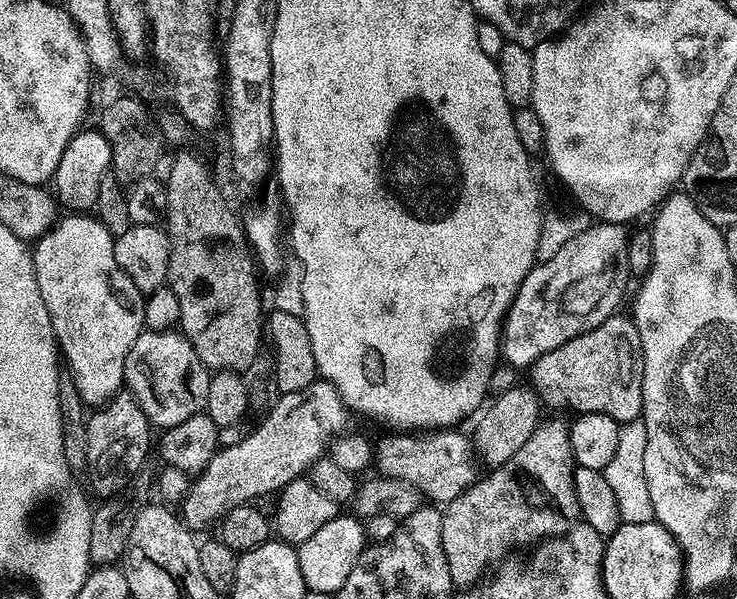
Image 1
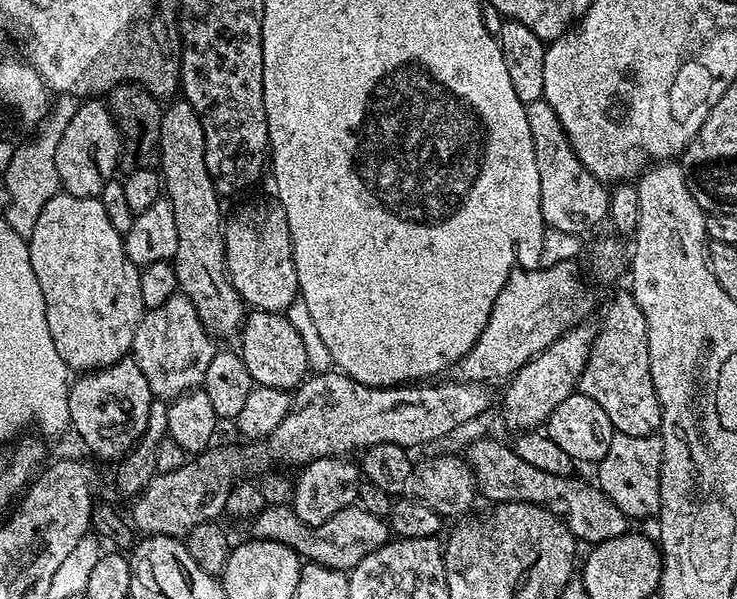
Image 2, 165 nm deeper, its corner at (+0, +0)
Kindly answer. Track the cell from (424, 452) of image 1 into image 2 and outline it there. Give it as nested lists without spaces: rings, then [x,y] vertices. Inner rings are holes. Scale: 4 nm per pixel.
[[[484,438],[473,443],[467,449],[469,468],[477,483],[484,489],[491,503],[530,503],[547,506],[553,513],[564,520],[572,536],[581,543],[590,542],[595,546],[612,537],[624,535],[630,528],[630,521],[618,506],[611,502],[601,489],[576,480],[577,477],[552,475],[540,467],[518,458],[511,445],[504,445],[496,438]]]

